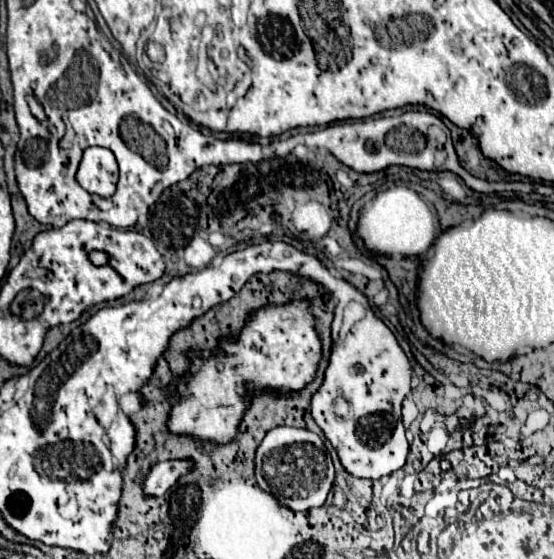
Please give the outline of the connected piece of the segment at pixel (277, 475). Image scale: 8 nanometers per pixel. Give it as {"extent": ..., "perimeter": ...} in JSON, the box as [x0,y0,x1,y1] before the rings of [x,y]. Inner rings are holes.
{"extent":[255,427,335,511],"perimeter":[[[275,427],[257,447],[255,477],[259,487],[275,495],[279,503],[293,511],[305,511],[325,503],[335,479],[335,469],[319,435],[299,427]]]}

